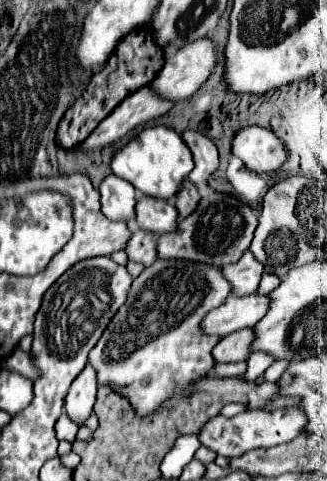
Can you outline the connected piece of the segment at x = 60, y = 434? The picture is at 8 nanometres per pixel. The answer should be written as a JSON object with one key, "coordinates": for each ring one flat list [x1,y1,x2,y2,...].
{"coordinates":[[63,413,63,415,57,419,57,423,55,423,56,437,59,441,65,440,73,443,76,439,77,429,79,429,79,427,75,427,75,423,71,423,71,419,69,419,65,413]]}

